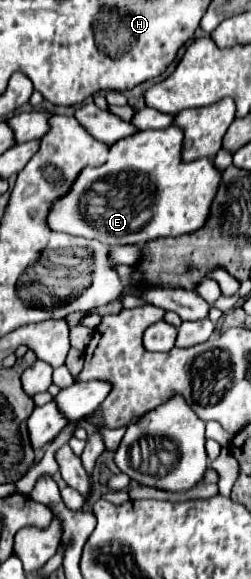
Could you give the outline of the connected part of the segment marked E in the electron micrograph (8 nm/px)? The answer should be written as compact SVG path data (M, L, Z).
M151 107L137 111L131 119L137 133L123 137L115 145L111 145L107 163L103 163L101 167L85 167L79 173L79 179L75 179L75 183L71 185L71 191L67 191L63 199L55 199L55 203L51 203L47 213L47 227L77 237L99 239L107 245L141 245L159 237L179 237L197 231L209 215L209 205L215 197L221 173L213 167L211 159L181 163L183 131L179 127L173 127L171 121L173 115L161 113Z

